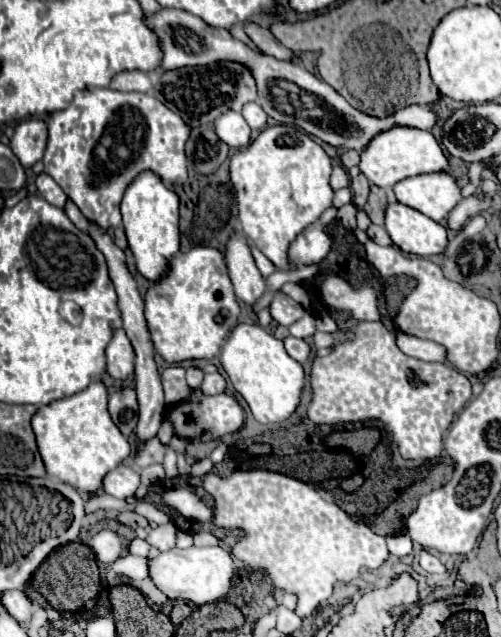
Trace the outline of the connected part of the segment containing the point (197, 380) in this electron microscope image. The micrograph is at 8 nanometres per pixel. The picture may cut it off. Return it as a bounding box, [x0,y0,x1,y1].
[186,366,204,388]

